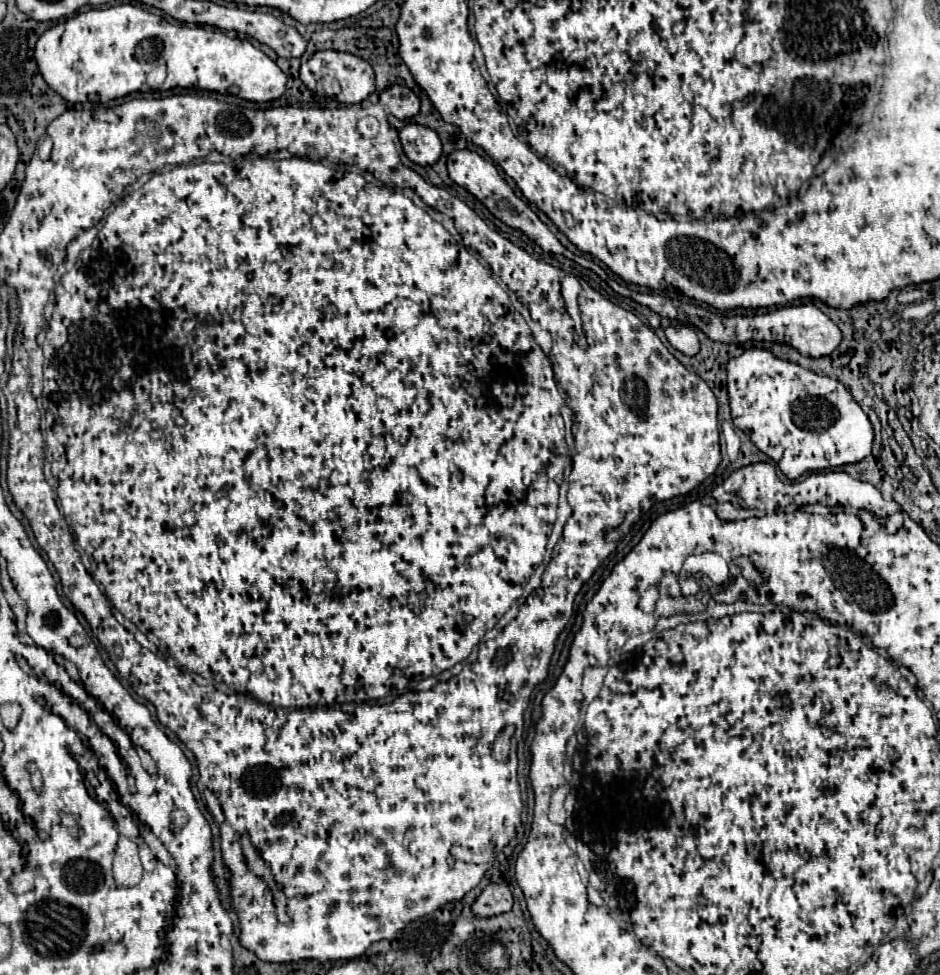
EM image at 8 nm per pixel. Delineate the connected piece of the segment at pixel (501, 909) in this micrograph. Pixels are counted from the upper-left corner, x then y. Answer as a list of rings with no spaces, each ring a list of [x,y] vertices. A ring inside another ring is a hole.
[[[489,885],[481,897],[473,903],[473,913],[477,917],[491,917],[511,911],[513,895],[505,885]]]

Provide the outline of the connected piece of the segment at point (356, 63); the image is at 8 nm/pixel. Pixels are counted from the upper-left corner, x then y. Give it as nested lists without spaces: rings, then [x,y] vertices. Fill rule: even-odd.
[[[317,51],[309,61],[301,63],[301,81],[313,91],[321,77],[335,77],[341,83],[339,101],[355,105],[375,91],[375,75],[367,61],[341,51]]]

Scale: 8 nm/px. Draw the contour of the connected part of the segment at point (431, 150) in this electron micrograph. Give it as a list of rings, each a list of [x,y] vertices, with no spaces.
[[[409,123],[399,131],[405,155],[417,165],[433,165],[441,155],[441,141],[429,127]]]

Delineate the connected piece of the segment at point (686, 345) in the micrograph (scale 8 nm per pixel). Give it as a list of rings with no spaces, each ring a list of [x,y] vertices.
[[[667,327],[665,329],[665,337],[667,341],[681,353],[685,355],[697,355],[699,353],[699,339],[697,339],[697,333],[693,327]]]

